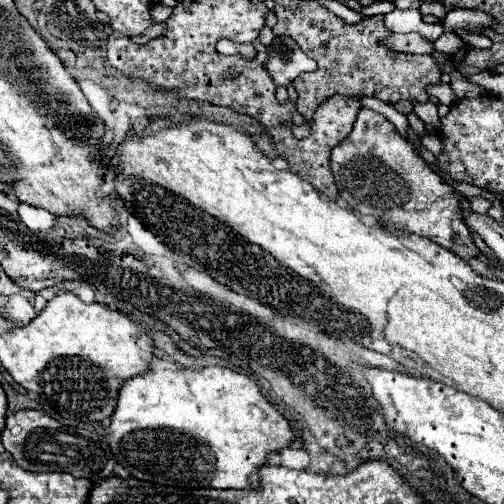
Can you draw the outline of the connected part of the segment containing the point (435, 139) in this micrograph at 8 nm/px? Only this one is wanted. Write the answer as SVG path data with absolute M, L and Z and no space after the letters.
M425 132L425 134L421 136L421 144L423 144L433 156L437 156L437 152L441 150L441 140L439 140L439 136L437 136L437 134L431 134L431 132Z

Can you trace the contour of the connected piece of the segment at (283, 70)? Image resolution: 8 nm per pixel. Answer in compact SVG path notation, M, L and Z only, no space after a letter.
M287 36L277 38L269 46L267 70L277 86L289 86L299 74L311 72L315 68L317 68L317 62L305 56L299 48L295 48L295 42Z

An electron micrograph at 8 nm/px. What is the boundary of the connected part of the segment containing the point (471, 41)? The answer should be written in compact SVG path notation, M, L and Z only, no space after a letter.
M464 29L456 30L456 33L471 47L476 49L488 49L493 45L492 40L482 34L473 34Z

